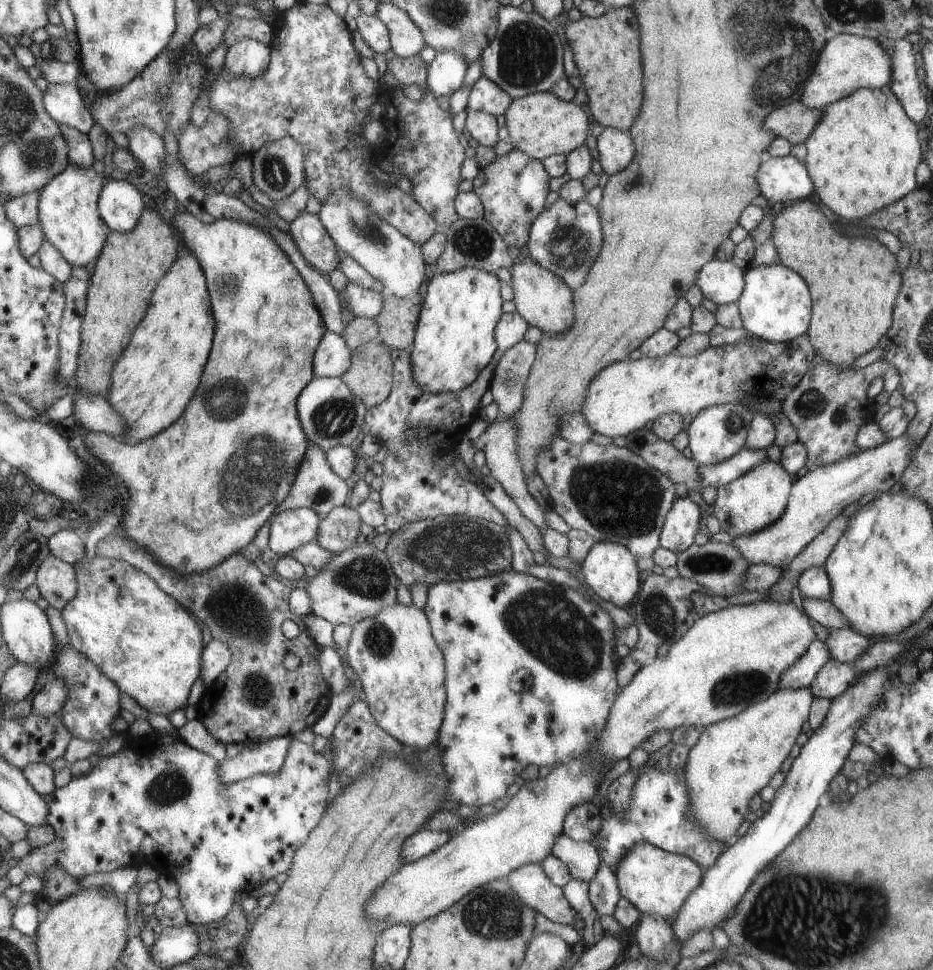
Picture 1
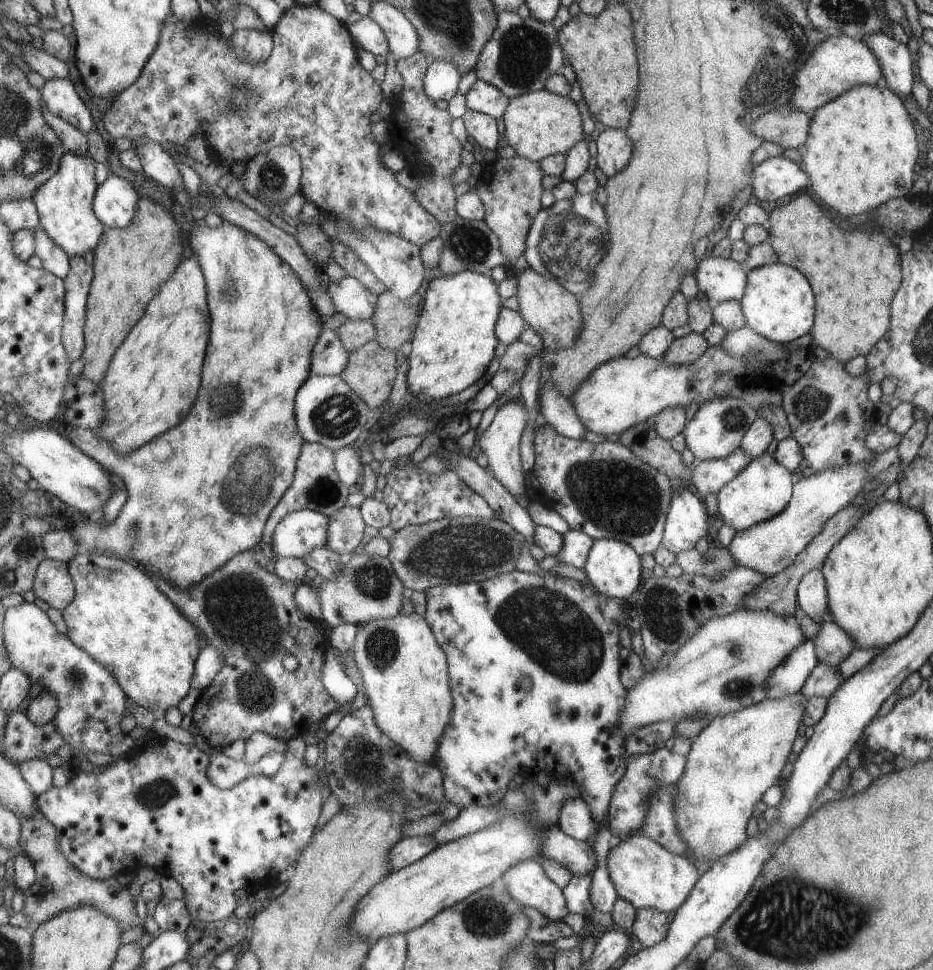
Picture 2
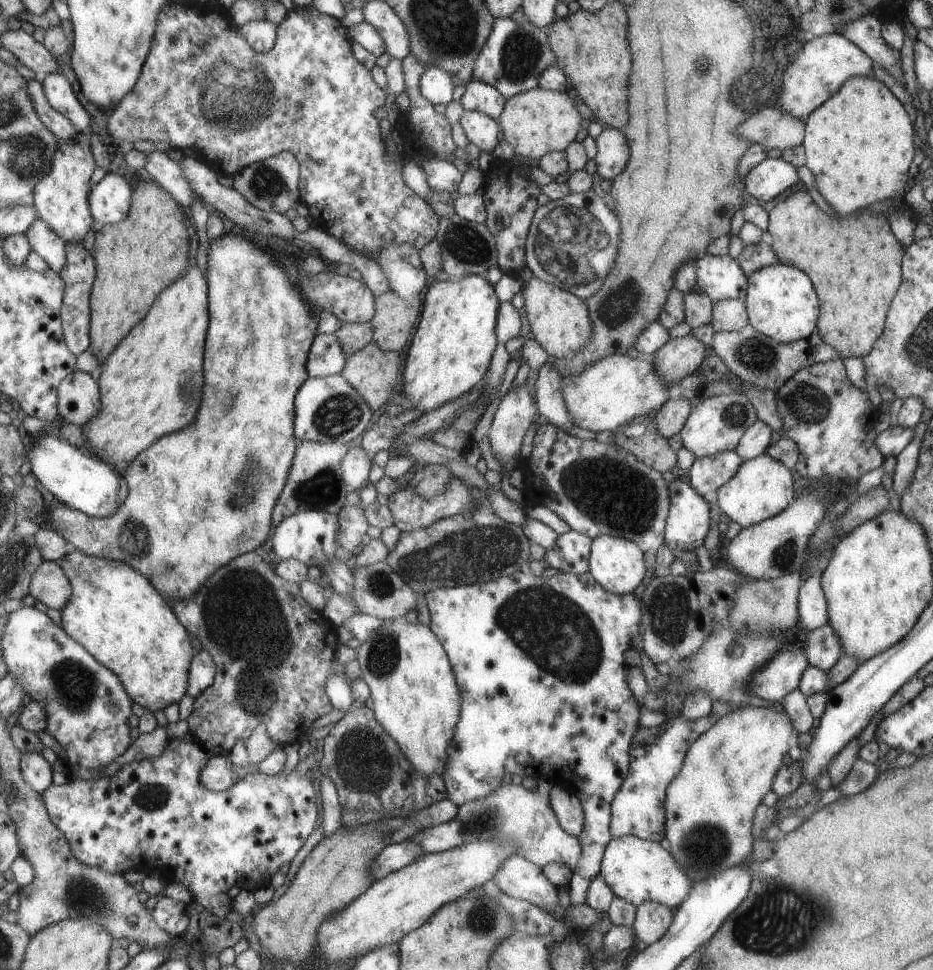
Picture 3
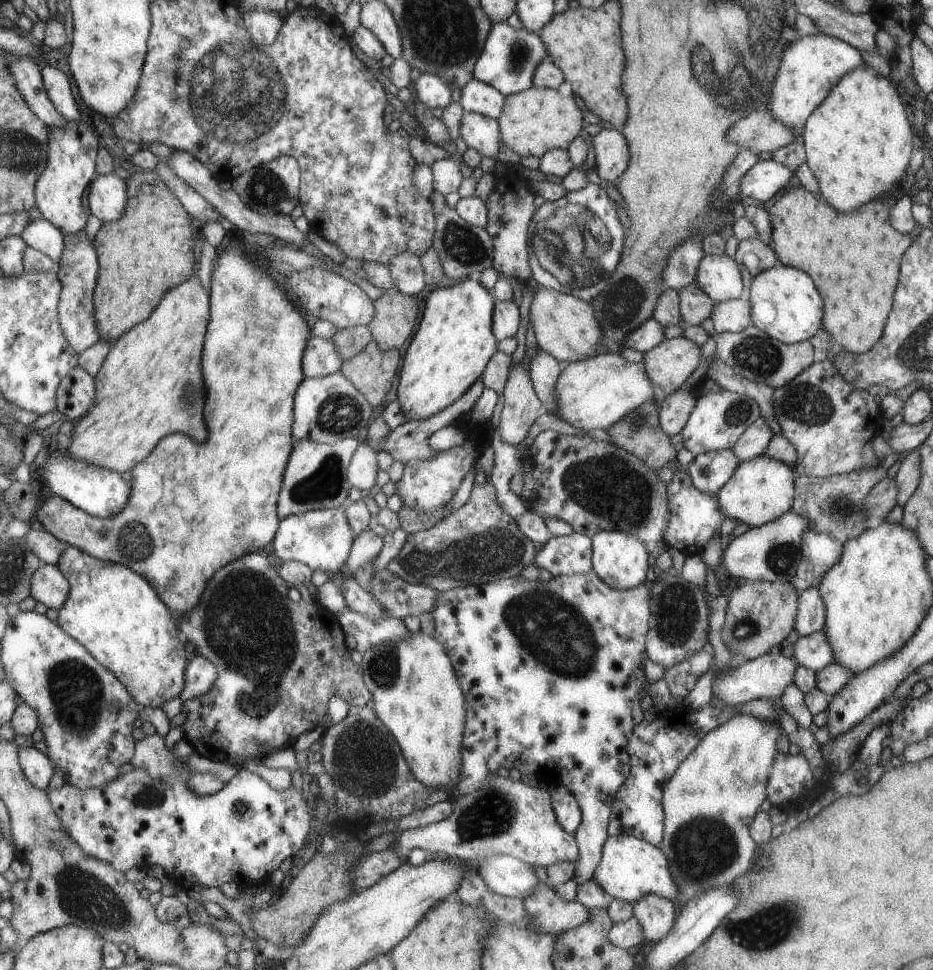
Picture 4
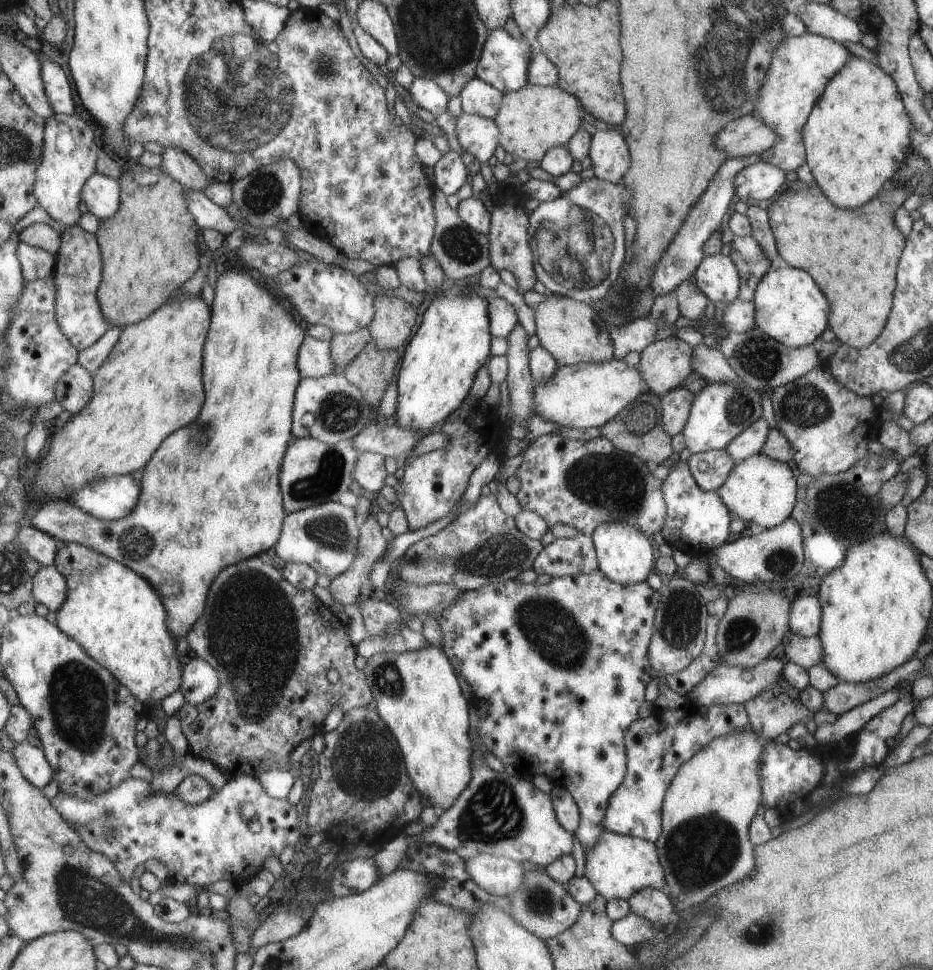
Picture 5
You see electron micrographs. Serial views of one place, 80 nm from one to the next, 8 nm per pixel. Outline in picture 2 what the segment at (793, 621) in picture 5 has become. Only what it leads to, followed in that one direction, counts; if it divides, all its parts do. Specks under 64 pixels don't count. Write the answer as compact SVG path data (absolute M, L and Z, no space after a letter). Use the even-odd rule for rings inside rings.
M820 567L813 568L804 574L799 582L796 590L796 602L800 605L801 610L809 616L816 624L821 624L822 614L828 610L827 608L826 584Z

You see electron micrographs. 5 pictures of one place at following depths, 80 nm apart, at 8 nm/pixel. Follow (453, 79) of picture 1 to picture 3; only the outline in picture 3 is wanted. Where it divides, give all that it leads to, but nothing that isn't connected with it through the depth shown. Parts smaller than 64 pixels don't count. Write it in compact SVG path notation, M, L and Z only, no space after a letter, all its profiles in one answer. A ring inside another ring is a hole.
M426 67L421 74L420 93L431 104L447 104L451 100L454 85L450 75L437 67Z

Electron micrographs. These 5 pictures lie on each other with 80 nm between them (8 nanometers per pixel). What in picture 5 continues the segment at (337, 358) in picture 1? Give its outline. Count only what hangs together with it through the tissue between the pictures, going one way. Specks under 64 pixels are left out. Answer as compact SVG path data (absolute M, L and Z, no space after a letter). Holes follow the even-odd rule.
M305 337L296 358L300 378L322 377L335 372L330 350L329 342Z

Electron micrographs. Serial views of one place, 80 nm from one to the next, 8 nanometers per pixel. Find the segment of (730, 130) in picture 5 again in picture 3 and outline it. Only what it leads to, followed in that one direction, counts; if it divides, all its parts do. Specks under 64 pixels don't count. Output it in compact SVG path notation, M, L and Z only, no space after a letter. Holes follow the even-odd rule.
M765 107L759 113L752 114L743 122L743 126L737 128L737 134L741 134L741 138L748 140L751 144L758 144L767 150L778 148L780 151L801 146L804 132L804 120L796 119L787 112L782 113L775 107Z

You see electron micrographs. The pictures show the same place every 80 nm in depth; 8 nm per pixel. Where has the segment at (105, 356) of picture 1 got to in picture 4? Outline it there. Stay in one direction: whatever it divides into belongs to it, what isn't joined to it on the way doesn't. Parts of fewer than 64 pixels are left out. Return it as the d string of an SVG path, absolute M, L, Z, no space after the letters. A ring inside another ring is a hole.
M142 170L137 171L134 175L131 175L126 183L129 185L129 200L127 201L127 208L125 214L121 218L114 221L103 222L98 233L95 236L94 242L99 254L100 260L100 278L96 286L96 317L98 318L98 325L100 326L101 339L107 341L113 346L120 336L123 336L128 330L136 327L140 322L147 320L153 311L164 300L165 295L171 290L175 289L182 282L188 280L193 276L193 252L191 252L191 246L193 246L193 232L191 232L191 220L187 216L187 212L183 210L181 199L170 189L170 186L164 181L164 178L155 170Z

